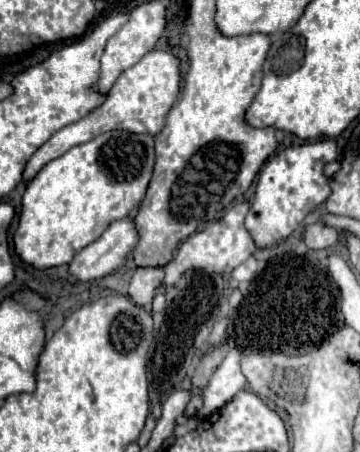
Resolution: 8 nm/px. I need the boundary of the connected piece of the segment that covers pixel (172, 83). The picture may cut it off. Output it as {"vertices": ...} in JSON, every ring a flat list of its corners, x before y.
{"vertices":[[150,51,140,59,136,65,126,69,112,89,108,91,106,101,96,107,92,113,88,113,84,119,70,123,62,131,54,133,26,163,22,181,30,181,48,161,64,155,70,147,86,143,94,139,100,133,122,129,122,131,132,131,132,133,148,133,148,135,158,135,166,123,166,115,174,101,178,99,180,93,180,69,178,69,178,59,170,55,168,51]]}

